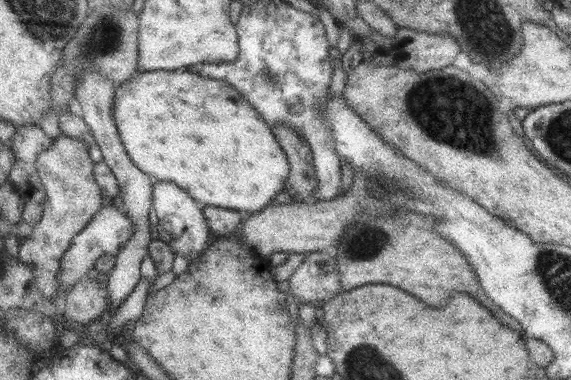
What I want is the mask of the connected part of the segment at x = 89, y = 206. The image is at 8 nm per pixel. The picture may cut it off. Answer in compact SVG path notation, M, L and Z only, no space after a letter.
M58 135L51 140L49 147L37 154L34 168L45 192L43 211L39 221L31 225L30 234L19 240L17 258L31 267L39 296L52 300L59 291L57 272L62 253L70 246L72 237L86 226L108 200L102 196L96 184L87 144L82 140Z

